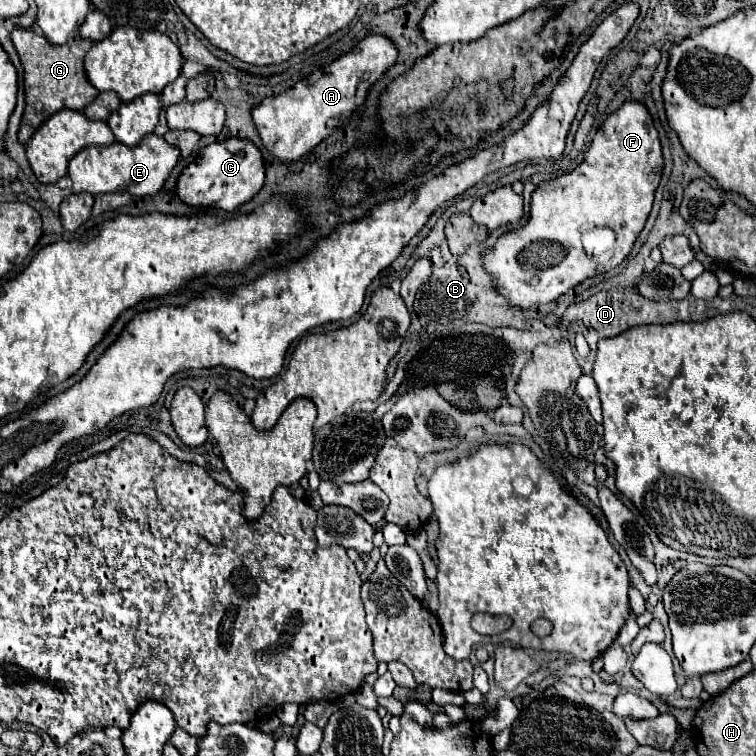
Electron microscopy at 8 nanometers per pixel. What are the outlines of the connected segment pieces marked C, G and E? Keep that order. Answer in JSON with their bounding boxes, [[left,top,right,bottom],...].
[[178,138,266,212],[10,28,98,144],[68,134,180,196]]

